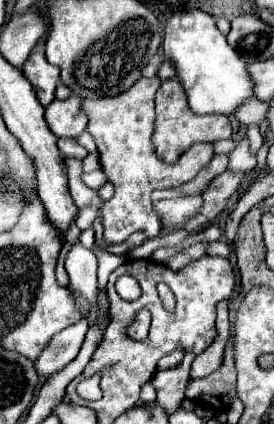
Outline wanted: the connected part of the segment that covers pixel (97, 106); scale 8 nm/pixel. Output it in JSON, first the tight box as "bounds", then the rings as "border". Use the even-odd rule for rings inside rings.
{"bounds":[82,76,214,244],"border":[[[156,76],[140,78],[130,90],[114,98],[82,102],[82,110],[88,116],[88,132],[92,134],[100,152],[102,170],[106,178],[114,184],[114,196],[104,202],[100,210],[106,244],[120,244],[138,230],[144,230],[148,238],[158,236],[160,218],[152,210],[150,194],[160,188],[182,186],[214,158],[212,144],[194,144],[180,156],[176,164],[166,164],[156,158],[150,138],[154,132],[154,94],[160,84],[162,80]]]}

